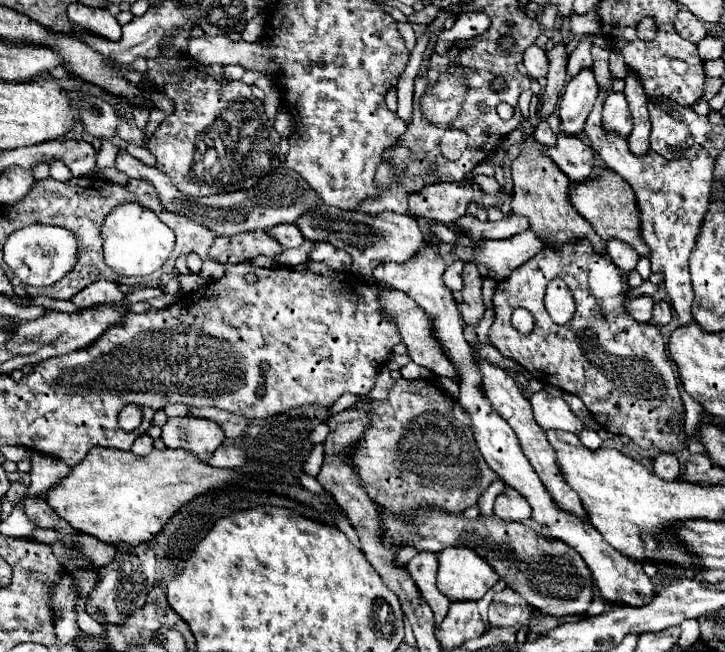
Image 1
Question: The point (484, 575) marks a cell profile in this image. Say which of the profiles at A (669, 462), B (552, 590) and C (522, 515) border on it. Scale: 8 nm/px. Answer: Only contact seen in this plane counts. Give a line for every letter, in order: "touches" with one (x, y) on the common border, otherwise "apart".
A: apart
B: touches (476, 553)
C: apart

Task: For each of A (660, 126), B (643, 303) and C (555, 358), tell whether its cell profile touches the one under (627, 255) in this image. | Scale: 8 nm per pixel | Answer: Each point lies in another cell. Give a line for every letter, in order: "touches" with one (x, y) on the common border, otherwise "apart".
A: apart
B: apart
C: touches (614, 264)

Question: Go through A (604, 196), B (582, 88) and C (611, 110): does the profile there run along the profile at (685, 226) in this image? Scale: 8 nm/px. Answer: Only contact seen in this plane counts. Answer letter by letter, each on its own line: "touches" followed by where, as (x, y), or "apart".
A: touches (635, 206)
B: touches (595, 99)
C: touches (602, 122)

